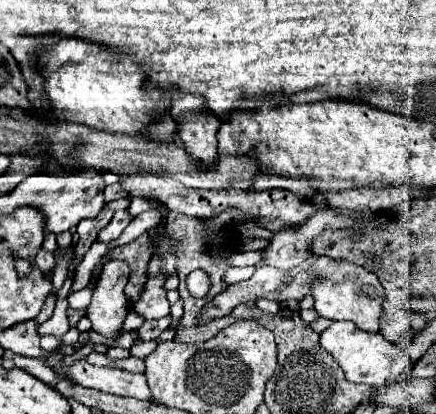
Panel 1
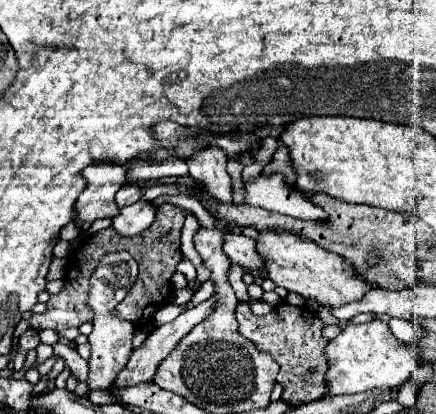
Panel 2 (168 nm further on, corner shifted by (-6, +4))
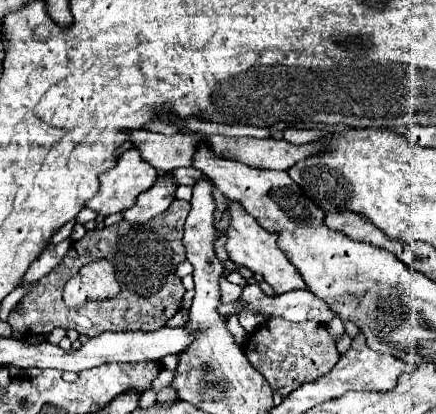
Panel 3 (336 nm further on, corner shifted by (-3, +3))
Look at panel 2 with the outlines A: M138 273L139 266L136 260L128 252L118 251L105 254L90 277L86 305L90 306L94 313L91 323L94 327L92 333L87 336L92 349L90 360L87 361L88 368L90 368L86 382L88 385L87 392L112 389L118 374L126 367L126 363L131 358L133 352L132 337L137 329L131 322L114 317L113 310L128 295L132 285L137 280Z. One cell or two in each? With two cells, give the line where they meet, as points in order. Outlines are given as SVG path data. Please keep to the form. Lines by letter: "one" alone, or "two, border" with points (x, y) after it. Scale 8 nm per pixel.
A: one

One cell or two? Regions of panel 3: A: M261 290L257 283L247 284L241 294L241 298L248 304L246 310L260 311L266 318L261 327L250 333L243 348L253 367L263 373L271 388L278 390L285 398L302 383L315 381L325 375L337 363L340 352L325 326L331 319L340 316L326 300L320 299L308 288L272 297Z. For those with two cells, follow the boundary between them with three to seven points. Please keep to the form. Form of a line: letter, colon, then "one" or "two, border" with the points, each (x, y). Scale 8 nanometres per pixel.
A: two, border (266, 319), (273, 315), (280, 315), (295, 322), (313, 320), (325, 325)

